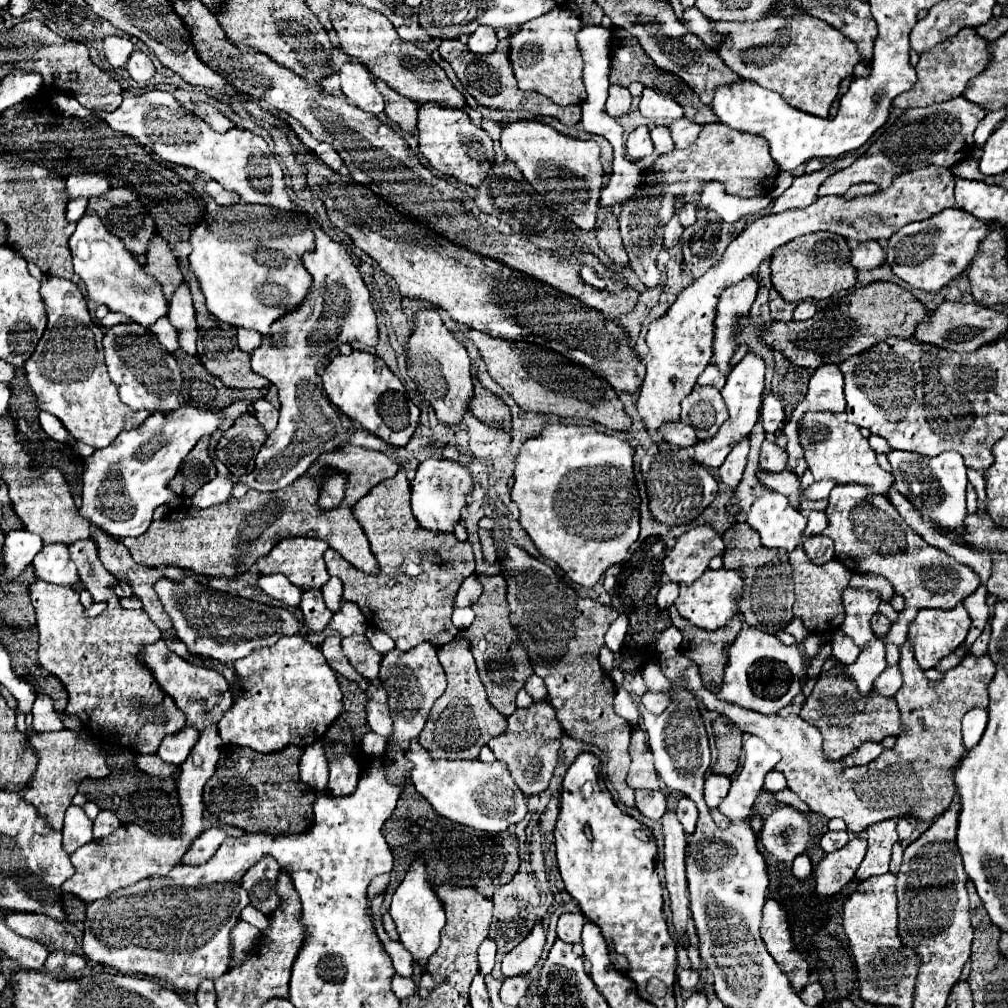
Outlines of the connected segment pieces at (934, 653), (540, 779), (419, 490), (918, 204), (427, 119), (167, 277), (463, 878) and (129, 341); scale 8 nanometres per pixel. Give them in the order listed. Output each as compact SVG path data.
M961 603L955 609L949 609L949 611L943 611L943 609L923 609L923 611L919 611L917 619L909 627L909 637L907 637L907 639L913 641L915 659L917 659L919 667L923 671L933 669L943 657L947 657L953 649L957 649L965 641L969 625L971 625L969 613L965 611L965 607Z
M549 699L543 701L533 701L525 709L517 709L509 719L509 727L503 735L495 737L489 747L495 753L497 759L507 763L507 769L513 777L513 781L519 785L519 789L531 797L549 787L549 781L553 777L555 765L557 765L557 755L561 749L561 735L563 727L559 725L555 717L555 709L549 703Z
M425 459L415 473L411 485L411 509L417 523L423 529L435 533L453 533L455 523L461 519L461 511L465 507L465 497L473 491L473 477L467 467L449 459Z
M927 165L919 171L897 175L889 189L879 191L869 197L857 197L851 201L843 197L835 197L835 195L821 197L819 201L811 203L805 209L791 209L791 211L783 211L777 215L765 215L757 219L755 223L747 225L745 231L735 241L731 241L721 261L715 267L711 267L703 277L695 279L687 289L683 289L683 293L679 293L669 313L653 321L649 327L647 345L649 345L651 361L647 365L647 375L639 393L637 409L647 431L651 433L651 441L655 445L665 443L663 435L657 435L659 427L671 421L679 421L681 399L693 391L697 377L709 365L711 337L715 331L715 325L713 325L715 305L719 303L723 289L751 275L761 265L763 257L771 255L779 245L795 237L807 235L807 233L829 231L829 233L837 233L845 239L853 239L859 243L871 241L871 239L875 241L889 239L907 223L925 221L943 209L955 207L953 189L955 189L955 177L951 169Z
M417 103L417 115L419 151L429 159L431 167L455 177L461 183L477 187L487 177L487 171L493 165L495 151L491 137L483 129L475 127L469 115L461 109L451 109L439 103Z
M159 233L149 243L145 271L151 277L155 277L159 283L163 283L163 295L167 299L175 293L177 285L183 281L183 275L177 265L177 257L173 255L173 251L169 249L169 245L163 241Z
M411 783L403 791L397 809L393 811L393 817L383 825L383 837L395 859L393 873L397 881L401 881L407 875L413 857L423 857L427 861L427 869L431 869L431 883L467 885L475 887L485 897L491 897L501 885L511 881L511 877L515 877L519 869L515 835L511 835L509 831L503 833L475 831L471 827L463 827L449 819L443 819L415 791Z
M123 323L105 331L103 337L105 363L109 367L111 381L119 387L119 397L131 409L173 411L183 401L181 397L181 373L175 357L163 349L159 339L139 323Z

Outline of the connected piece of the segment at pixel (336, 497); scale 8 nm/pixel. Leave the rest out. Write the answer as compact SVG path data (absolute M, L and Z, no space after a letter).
M327 471L325 487L323 487L321 497L319 497L319 505L323 509L337 507L343 501L343 497L345 497L345 483L347 483L347 475L345 473Z

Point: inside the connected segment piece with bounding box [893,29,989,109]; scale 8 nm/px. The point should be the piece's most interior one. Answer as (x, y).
(943, 72)

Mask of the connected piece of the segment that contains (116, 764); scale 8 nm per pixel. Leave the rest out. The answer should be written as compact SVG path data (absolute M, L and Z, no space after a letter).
M119 749L109 759L107 765L111 773L105 779L85 779L79 785L79 791L87 793L89 799L99 809L109 809L117 813L123 825L135 823L151 833L167 833L167 835L179 835L181 833L181 805L177 795L177 785L173 779L157 779L151 775L143 775L137 771L135 765L135 753Z

